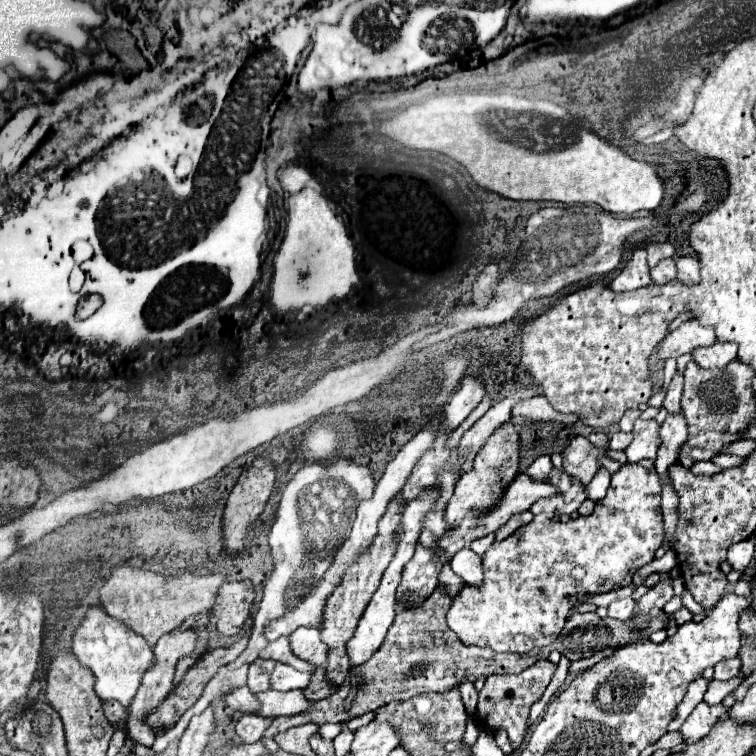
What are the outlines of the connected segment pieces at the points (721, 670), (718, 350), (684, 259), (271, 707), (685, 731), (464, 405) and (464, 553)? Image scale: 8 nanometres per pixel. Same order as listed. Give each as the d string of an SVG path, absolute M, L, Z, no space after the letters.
M740 656L720 660L720 666L714 666L714 678L716 680L730 680L734 674L738 674L738 666L740 666Z
M714 342L714 346L694 348L692 356L706 370L708 368L724 368L728 362L732 362L736 358L736 344L732 344L732 342Z
M674 256L676 268L678 268L678 278L692 286L698 284L698 276L700 276L700 263L697 257L690 256Z
M266 690L266 692L260 692L256 694L258 702L260 702L260 708L256 714L262 714L262 716L268 716L268 718L274 718L274 716L292 716L292 714L298 714L298 712L304 712L310 708L312 702L308 702L304 698L302 692L276 692L276 690Z
M700 702L694 712L684 720L684 724L680 726L680 734L684 738L684 744L690 745L696 740L700 740L704 734L708 734L712 730L712 726L728 712L726 706L716 704L716 706L708 706L706 702Z
M476 374L466 376L462 380L460 390L452 396L452 400L444 412L442 426L444 428L458 428L460 422L480 404L484 394L486 394L486 386L484 386L482 378Z
M462 548L460 552L456 552L450 560L450 568L468 584L480 584L480 580L484 578L482 558L470 548Z

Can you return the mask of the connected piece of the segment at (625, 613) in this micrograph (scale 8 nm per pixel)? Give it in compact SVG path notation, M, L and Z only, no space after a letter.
M622 598L622 600L614 600L608 606L608 616L610 618L618 618L618 620L628 620L634 614L634 606L636 602L632 598Z

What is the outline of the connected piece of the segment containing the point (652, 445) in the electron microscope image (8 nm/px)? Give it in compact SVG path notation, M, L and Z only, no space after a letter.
M638 418L634 422L634 440L632 444L626 448L626 456L628 456L628 462L640 462L644 458L652 458L656 460L656 454L658 454L658 448L662 446L662 440L658 436L658 428L660 424L656 420L642 420Z

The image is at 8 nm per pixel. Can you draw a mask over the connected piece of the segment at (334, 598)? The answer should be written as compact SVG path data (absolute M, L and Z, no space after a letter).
M398 494L398 496L394 496L390 500L388 510L380 518L380 522L378 522L378 534L372 540L372 544L368 546L368 550L362 556L358 556L358 560L348 568L348 572L344 572L340 584L334 588L334 592L326 600L326 606L324 606L324 622L322 622L322 628L320 628L320 636L322 636L324 644L328 646L326 680L330 684L340 686L344 682L344 678L348 676L348 672L350 672L350 660L348 660L348 654L346 654L346 646L344 644L352 638L352 634L354 634L354 630L358 626L358 620L360 620L364 608L368 606L372 594L376 592L376 588L378 588L378 584L382 580L384 570L388 568L390 560L394 558L394 552L396 552L396 536L400 532L402 512L404 512L404 502L402 502L402 494Z

